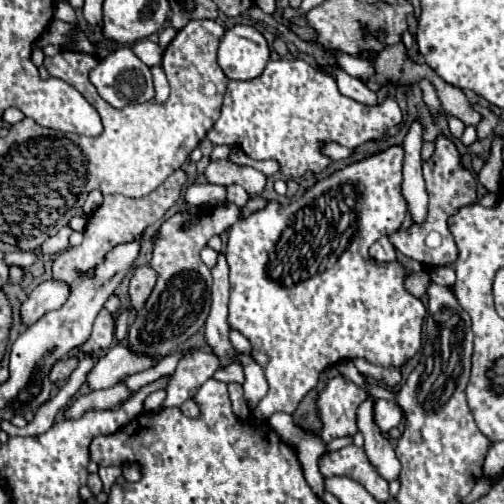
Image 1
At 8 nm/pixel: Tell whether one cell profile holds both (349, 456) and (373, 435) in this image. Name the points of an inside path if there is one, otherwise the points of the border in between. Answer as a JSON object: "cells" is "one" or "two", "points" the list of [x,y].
{"cells":"two","points":[[362,447],[368,459],[376,466],[378,473],[389,482]]}

